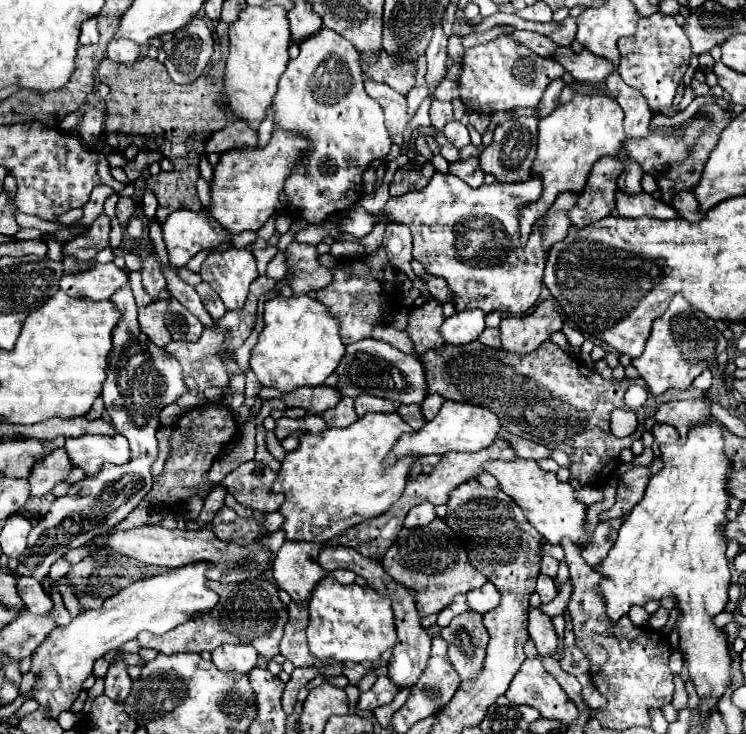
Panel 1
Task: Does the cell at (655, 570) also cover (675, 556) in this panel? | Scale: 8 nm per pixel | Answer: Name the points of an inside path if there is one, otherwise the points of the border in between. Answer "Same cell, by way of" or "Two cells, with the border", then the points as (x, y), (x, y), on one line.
Same cell, by way of (669, 564)

